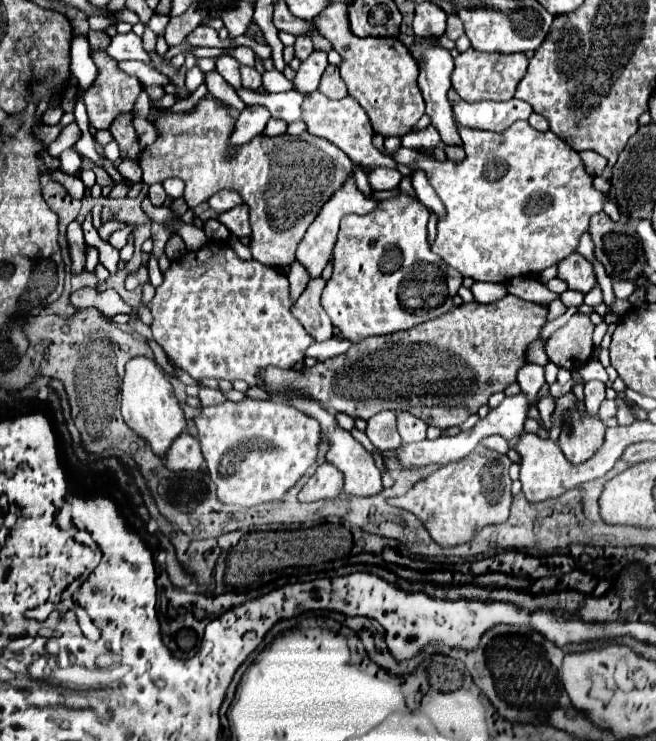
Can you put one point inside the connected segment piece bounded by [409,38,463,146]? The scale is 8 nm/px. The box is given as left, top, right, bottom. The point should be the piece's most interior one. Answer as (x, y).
(435, 75)

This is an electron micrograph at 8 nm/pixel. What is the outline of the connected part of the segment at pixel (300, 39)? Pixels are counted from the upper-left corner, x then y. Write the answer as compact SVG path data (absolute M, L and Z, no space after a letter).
M297 36L297 42L295 42L295 56L299 60L307 60L307 56L313 52L313 42L309 36Z

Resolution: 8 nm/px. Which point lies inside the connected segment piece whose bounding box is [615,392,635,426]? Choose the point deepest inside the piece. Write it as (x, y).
(624, 417)

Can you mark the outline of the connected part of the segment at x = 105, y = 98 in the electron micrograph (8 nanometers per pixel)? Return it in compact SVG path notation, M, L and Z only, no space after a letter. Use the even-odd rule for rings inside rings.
M101 50L99 52L91 52L91 58L99 66L99 76L93 82L93 86L85 92L83 100L85 100L87 114L89 114L89 124L93 128L97 128L97 130L109 130L109 126L115 122L117 116L133 112L137 96L143 90L143 84L137 78L133 78L133 76L125 74L123 70L119 70L117 62L113 58L109 58L105 52L101 52Z

